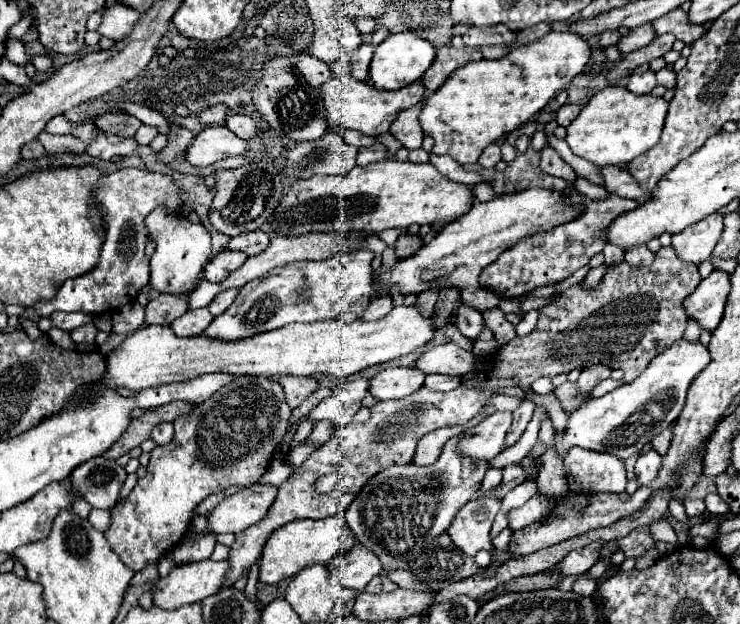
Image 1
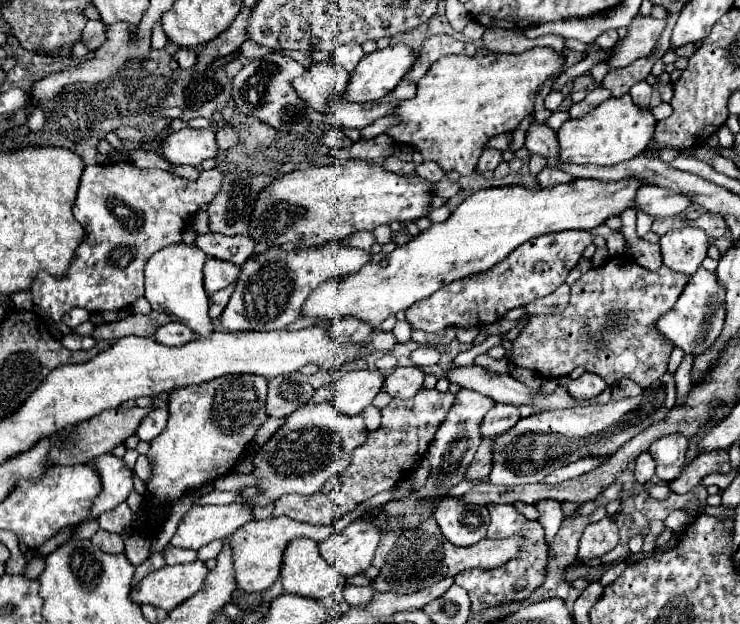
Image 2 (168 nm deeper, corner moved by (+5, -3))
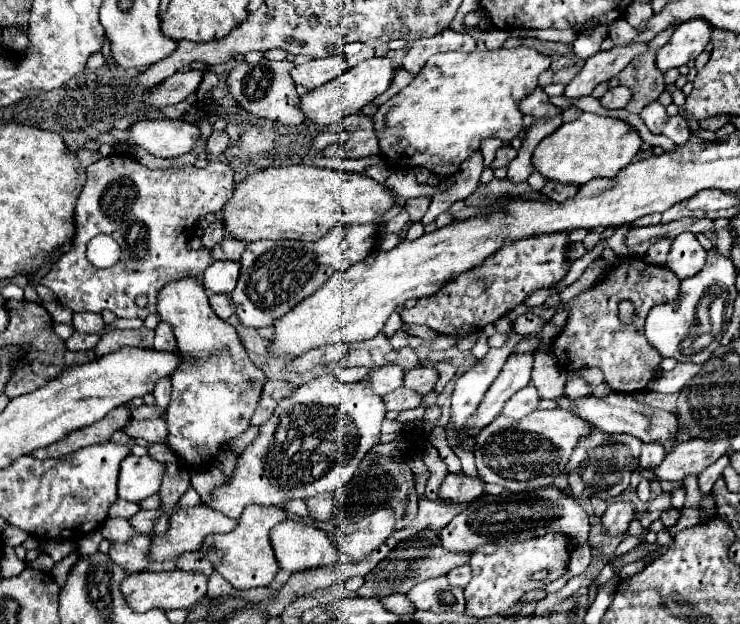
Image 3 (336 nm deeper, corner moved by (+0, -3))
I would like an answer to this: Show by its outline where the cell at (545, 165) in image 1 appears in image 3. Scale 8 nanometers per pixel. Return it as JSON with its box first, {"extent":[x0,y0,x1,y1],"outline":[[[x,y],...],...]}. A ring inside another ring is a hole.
{"extent":[542,180,578,202],"outline":[[[548,180],[544,190],[542,190],[550,200],[556,200],[556,202],[562,202],[570,196],[574,196],[578,192],[576,186],[570,186],[570,184],[556,184],[556,180]]]}

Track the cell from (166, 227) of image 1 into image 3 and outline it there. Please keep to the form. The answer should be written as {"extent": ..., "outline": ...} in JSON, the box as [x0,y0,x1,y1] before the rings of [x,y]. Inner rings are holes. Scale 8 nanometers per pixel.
{"extent":[158,276,266,468],"outline":[[[184,276],[166,284],[158,296],[158,316],[174,328],[178,352],[186,356],[180,370],[172,374],[172,400],[164,416],[168,424],[166,446],[186,464],[198,460],[198,468],[208,460],[216,464],[222,448],[246,432],[266,384],[264,372],[248,358],[236,328],[212,312],[202,286],[198,276]]]}

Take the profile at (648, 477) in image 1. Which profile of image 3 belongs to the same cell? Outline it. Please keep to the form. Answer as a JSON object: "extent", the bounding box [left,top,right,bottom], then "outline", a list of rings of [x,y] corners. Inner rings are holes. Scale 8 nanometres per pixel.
{"extent":[640,444,666,470],"outline":[[[644,444],[642,454],[640,454],[640,468],[642,470],[652,470],[660,460],[664,460],[666,450],[662,444]]]}

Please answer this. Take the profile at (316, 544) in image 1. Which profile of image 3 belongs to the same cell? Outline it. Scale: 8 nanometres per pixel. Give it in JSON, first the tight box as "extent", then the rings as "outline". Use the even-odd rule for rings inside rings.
{"extent":[202,506,288,590],"outline":[[[248,506],[238,520],[238,526],[228,534],[210,534],[202,544],[202,552],[208,560],[212,560],[214,568],[236,588],[250,590],[258,586],[270,586],[274,576],[278,574],[276,554],[272,552],[270,530],[272,526],[288,520],[288,514],[280,508],[266,506]]]}

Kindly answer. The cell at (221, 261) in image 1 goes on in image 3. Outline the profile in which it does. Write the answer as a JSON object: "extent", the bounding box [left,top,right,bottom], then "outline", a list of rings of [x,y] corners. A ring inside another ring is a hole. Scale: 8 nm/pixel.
{"extent":[202,262,240,294],"outline":[[[212,262],[202,274],[204,288],[214,294],[230,294],[236,286],[238,272],[240,262]]]}

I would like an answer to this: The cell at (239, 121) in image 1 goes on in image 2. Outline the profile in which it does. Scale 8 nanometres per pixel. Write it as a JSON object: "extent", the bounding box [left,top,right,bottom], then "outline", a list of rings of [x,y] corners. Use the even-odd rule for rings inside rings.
{"extent":[215,126,239,150],"outline":[[[225,126],[225,128],[217,130],[217,136],[215,136],[215,138],[217,138],[219,150],[229,150],[229,148],[233,148],[233,146],[239,142],[237,130],[231,128],[231,126]]]}

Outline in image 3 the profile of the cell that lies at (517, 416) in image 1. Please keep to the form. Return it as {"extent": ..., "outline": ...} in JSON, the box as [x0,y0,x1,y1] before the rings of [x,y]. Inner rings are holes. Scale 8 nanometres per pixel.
{"extent":[440,474,484,502],"outline":[[[448,474],[440,486],[440,498],[450,502],[468,502],[484,494],[484,480],[468,474]]]}

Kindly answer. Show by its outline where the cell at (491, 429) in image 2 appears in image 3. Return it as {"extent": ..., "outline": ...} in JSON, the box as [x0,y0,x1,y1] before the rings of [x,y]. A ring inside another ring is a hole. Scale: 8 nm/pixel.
{"extent":[502,384,538,420],"outline":[[[528,384],[526,388],[518,390],[502,408],[502,416],[508,416],[512,420],[520,420],[524,416],[528,416],[532,410],[536,410],[538,406],[538,392],[534,388],[534,384]]]}

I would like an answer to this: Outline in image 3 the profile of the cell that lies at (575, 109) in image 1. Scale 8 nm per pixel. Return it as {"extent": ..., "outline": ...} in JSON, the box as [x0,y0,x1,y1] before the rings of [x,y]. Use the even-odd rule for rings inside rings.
{"extent":[600,86,630,110],"outline":[[[614,86],[600,98],[600,104],[608,110],[618,110],[624,108],[628,100],[630,100],[630,90],[626,86]]]}

